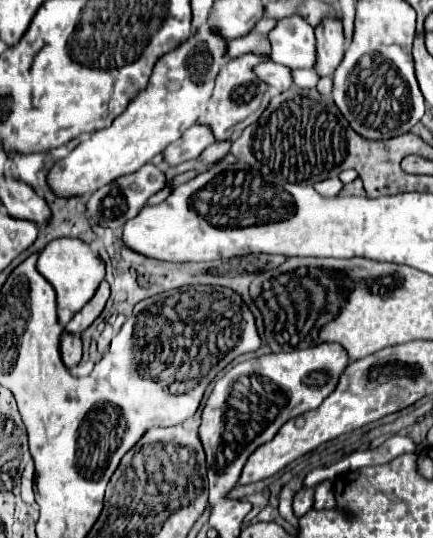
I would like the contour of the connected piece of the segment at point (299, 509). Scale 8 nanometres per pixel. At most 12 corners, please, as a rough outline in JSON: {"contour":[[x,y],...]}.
{"contour":[[303,487],[293,497],[297,517],[313,507],[311,487]]}

